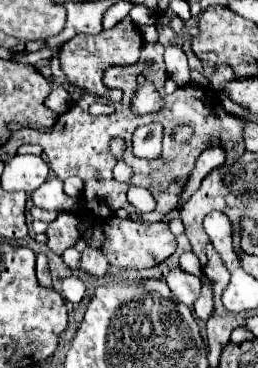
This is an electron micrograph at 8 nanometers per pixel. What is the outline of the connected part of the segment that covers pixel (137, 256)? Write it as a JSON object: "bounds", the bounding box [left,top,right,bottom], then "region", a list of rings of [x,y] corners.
{"bounds":[103,215,177,269],"region":[[[113,215],[103,223],[105,231],[105,243],[103,243],[103,253],[109,259],[111,265],[121,267],[121,269],[143,269],[143,267],[153,267],[159,261],[167,259],[175,247],[177,241],[173,233],[169,231],[167,221],[157,221],[157,223],[135,223],[131,219],[121,219]]]}

